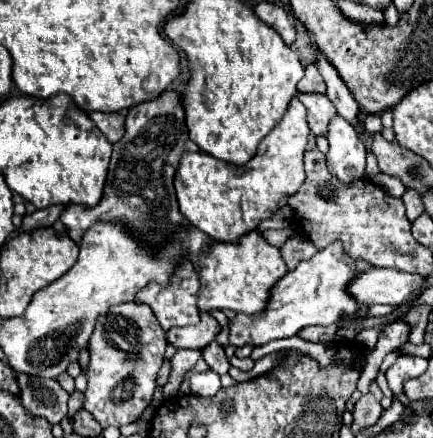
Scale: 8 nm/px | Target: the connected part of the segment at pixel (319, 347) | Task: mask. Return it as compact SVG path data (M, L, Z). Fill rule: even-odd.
M289 337L289 339L277 339L277 341L271 341L267 345L255 347L253 353L251 353L251 359L257 361L257 359L261 359L269 353L281 351L281 349L297 349L305 355L311 355L313 359L317 359L321 369L327 369L333 363L333 357L335 357L335 351L327 343L311 343L311 341L303 341L299 337Z

